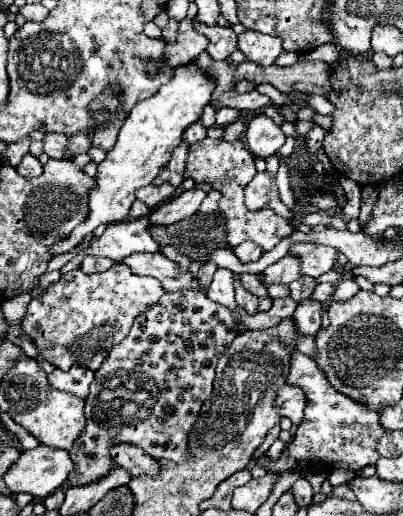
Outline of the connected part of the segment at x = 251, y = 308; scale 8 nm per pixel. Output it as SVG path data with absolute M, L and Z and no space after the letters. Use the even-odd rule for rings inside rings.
M234 274L234 292L236 292L236 302L246 310L246 312L256 312L256 308L258 308L258 298L256 296L252 296L250 292L246 292L246 290L242 290L242 286L240 286L240 274Z

